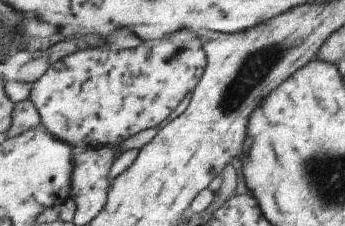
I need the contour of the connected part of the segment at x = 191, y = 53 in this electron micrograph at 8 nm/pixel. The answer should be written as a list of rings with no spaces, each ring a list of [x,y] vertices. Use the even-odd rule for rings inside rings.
[[[191,30],[180,31],[160,40],[143,40],[143,43],[138,45],[137,49],[129,48],[123,51],[107,51],[107,49],[103,51],[103,49],[100,50],[99,48],[81,50],[54,63],[49,68],[49,71],[47,71],[39,81],[36,81],[33,84],[30,100],[39,110],[42,125],[50,134],[53,134],[53,137],[56,137],[75,148],[119,145],[119,143],[123,143],[125,139],[129,139],[129,137],[133,137],[133,135],[137,135],[137,133],[141,133],[141,131],[145,131],[145,129],[157,127],[157,125],[161,125],[165,119],[169,119],[169,115],[179,107],[181,99],[187,97],[187,95],[189,95],[191,91],[194,91],[198,86],[198,83],[205,73],[207,64],[208,57],[204,50],[203,42],[201,41],[201,38]]]

